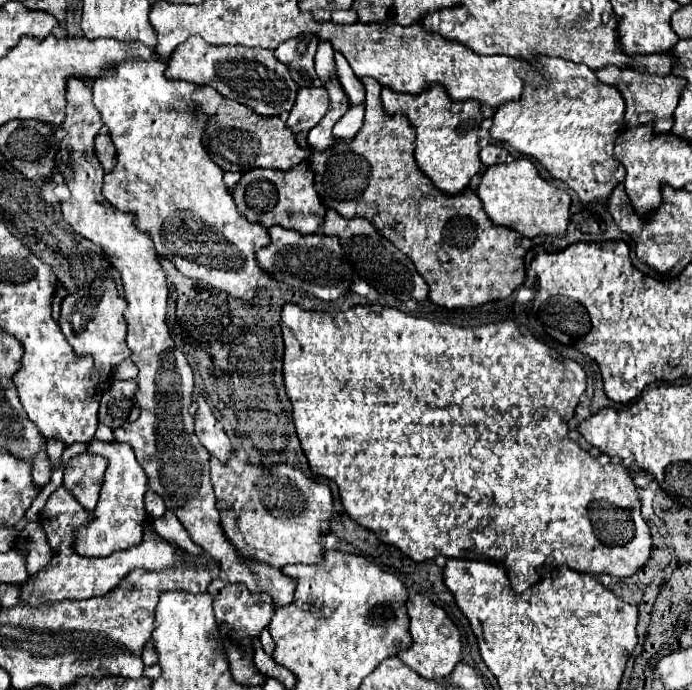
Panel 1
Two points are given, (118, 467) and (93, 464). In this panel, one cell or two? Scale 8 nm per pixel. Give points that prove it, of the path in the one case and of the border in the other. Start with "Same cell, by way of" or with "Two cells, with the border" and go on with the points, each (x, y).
Two cells, with the border (86, 452), (102, 455), (103, 457), (106, 457), (108, 459), (108, 467), (104, 474), (104, 483), (100, 492), (100, 497), (97, 506), (90, 512)

